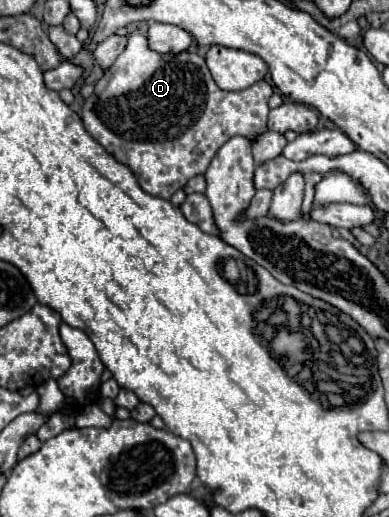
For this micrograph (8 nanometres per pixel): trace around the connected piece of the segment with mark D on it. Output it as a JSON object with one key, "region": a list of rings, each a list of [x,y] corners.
{"region":[[[132,30],[126,50],[116,58],[112,68],[104,70],[104,76],[96,82],[94,94],[82,104],[82,122],[88,134],[104,146],[116,160],[124,162],[138,176],[138,184],[144,192],[170,200],[190,178],[206,172],[210,160],[218,148],[232,136],[246,136],[254,140],[264,134],[268,122],[268,100],[272,88],[260,80],[240,92],[226,92],[216,86],[202,56],[196,52],[158,54],[148,48],[142,30]]]}

